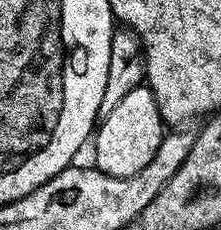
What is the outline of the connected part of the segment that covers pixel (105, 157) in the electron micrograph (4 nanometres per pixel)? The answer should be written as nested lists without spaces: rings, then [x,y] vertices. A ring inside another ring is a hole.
[[[148,86],[132,90],[120,98],[120,103],[97,125],[92,136],[94,144],[93,163],[104,174],[116,178],[128,178],[132,174],[140,174],[152,158],[156,158],[156,150],[160,150],[160,142],[164,135],[162,115],[156,106],[156,98]]]

